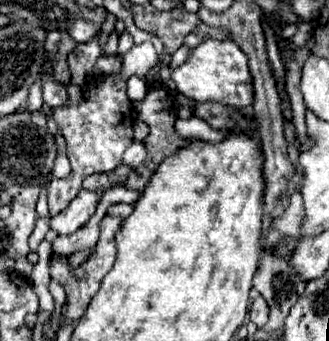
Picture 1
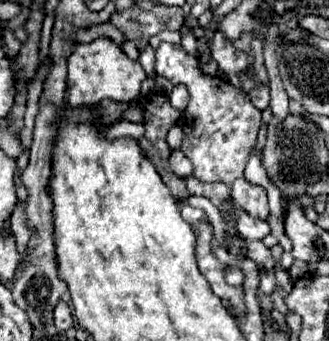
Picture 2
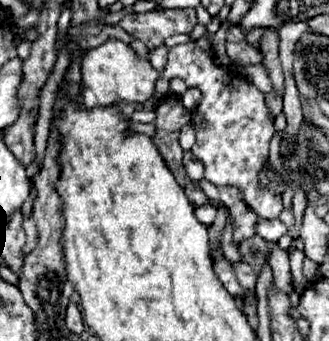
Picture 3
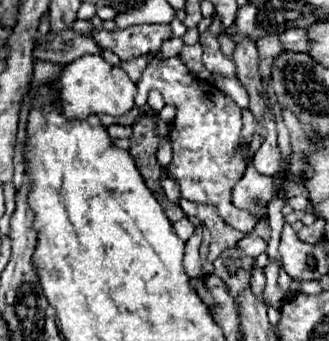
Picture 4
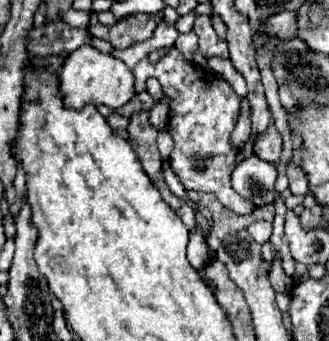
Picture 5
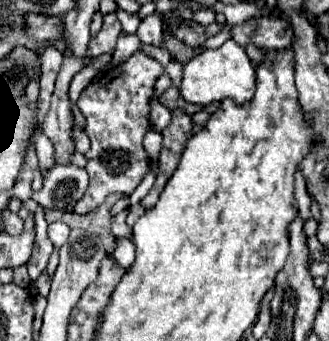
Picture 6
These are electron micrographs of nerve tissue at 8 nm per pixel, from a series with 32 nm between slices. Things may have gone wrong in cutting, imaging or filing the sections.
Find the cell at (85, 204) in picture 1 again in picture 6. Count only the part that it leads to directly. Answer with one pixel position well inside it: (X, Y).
(57, 233)

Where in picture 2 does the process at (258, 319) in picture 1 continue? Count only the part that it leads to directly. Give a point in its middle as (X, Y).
(64, 321)

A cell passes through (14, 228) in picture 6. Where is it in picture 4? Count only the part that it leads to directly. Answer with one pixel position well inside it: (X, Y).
(309, 234)

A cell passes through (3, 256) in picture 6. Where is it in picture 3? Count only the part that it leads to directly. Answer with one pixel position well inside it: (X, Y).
(323, 244)

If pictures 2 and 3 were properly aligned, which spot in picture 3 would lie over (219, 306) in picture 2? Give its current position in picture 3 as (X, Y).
(234, 306)

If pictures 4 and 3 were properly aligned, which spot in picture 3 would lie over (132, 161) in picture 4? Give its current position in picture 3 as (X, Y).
(155, 147)

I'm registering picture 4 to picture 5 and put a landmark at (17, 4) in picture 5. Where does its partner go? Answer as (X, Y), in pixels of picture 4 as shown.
(22, 10)

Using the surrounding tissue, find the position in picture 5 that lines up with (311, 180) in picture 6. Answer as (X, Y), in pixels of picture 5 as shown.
(8, 188)

